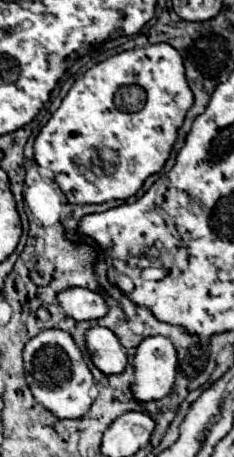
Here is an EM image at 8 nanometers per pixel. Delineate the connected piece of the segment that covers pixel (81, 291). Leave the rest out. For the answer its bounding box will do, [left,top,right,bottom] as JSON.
[56,288,106,320]

